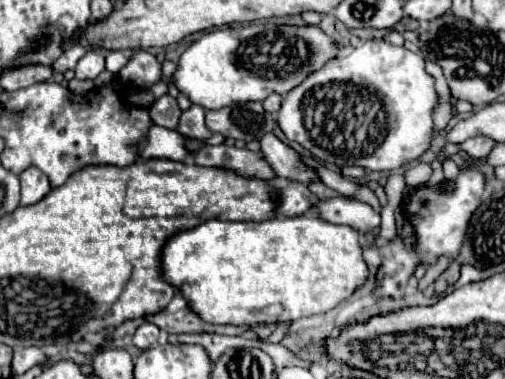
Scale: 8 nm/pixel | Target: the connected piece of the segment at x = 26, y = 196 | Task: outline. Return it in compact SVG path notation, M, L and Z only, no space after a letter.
M34 166L26 168L20 174L20 184L22 184L22 198L20 198L22 206L36 204L38 200L42 200L42 196L46 196L46 192L50 192L48 176Z

